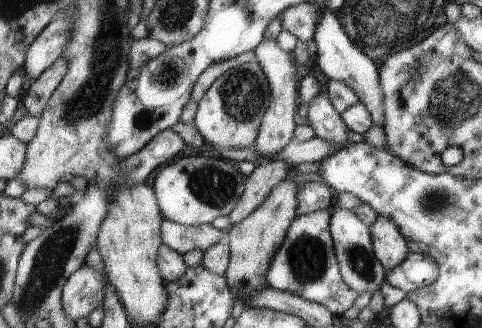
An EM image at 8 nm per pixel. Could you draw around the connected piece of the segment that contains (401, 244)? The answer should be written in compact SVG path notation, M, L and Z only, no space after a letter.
M380 215L377 223L373 224L371 228L379 260L386 265L387 273L393 272L412 253L410 241L399 228L399 224L395 220L391 220L389 216Z

